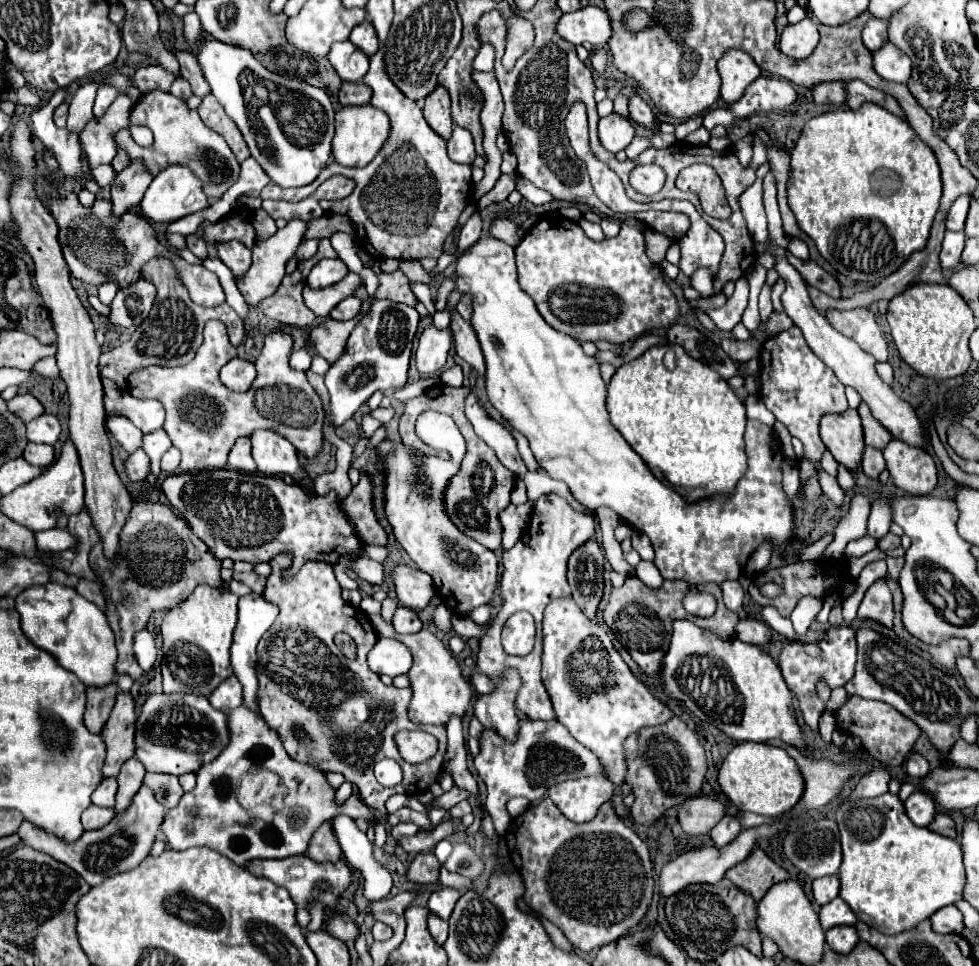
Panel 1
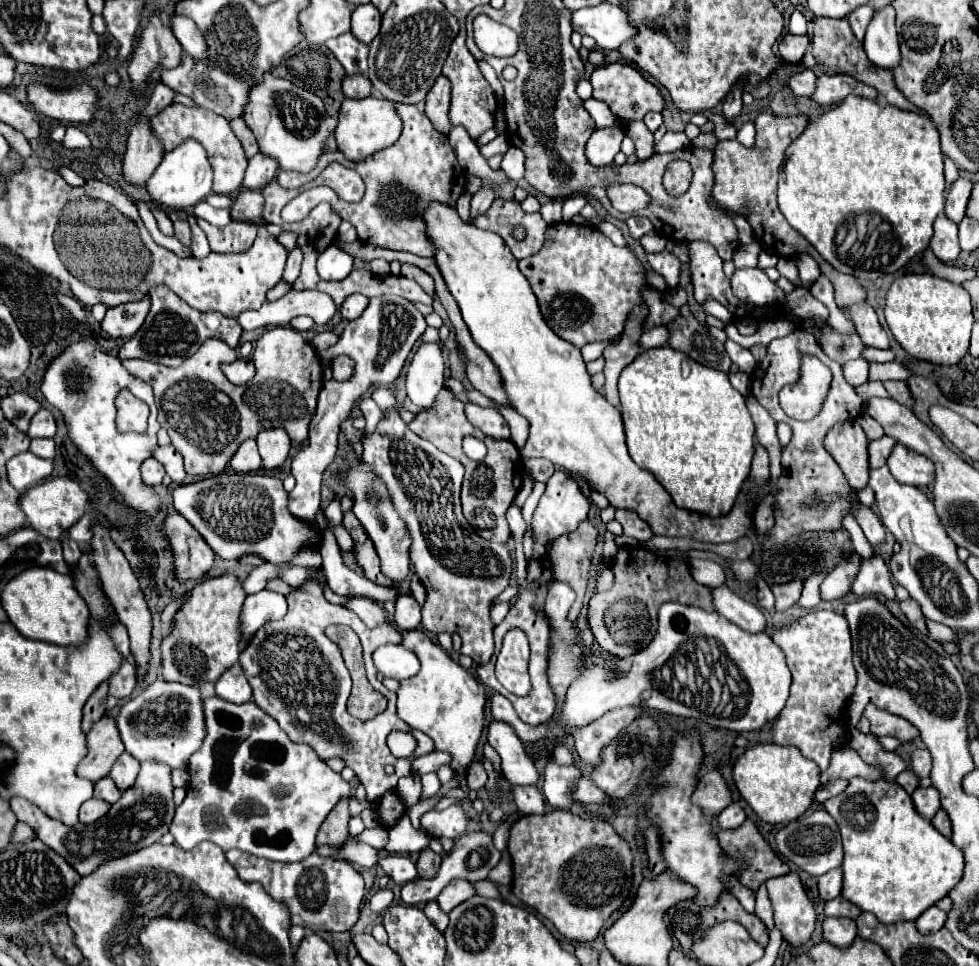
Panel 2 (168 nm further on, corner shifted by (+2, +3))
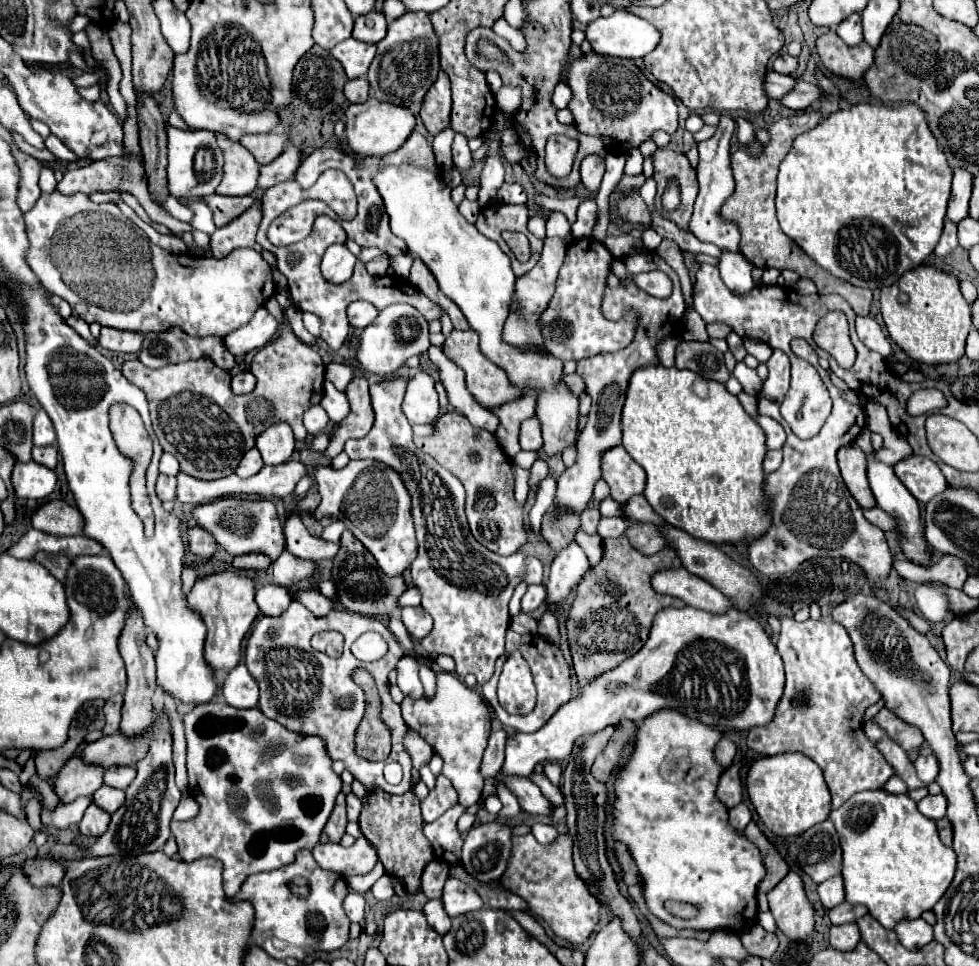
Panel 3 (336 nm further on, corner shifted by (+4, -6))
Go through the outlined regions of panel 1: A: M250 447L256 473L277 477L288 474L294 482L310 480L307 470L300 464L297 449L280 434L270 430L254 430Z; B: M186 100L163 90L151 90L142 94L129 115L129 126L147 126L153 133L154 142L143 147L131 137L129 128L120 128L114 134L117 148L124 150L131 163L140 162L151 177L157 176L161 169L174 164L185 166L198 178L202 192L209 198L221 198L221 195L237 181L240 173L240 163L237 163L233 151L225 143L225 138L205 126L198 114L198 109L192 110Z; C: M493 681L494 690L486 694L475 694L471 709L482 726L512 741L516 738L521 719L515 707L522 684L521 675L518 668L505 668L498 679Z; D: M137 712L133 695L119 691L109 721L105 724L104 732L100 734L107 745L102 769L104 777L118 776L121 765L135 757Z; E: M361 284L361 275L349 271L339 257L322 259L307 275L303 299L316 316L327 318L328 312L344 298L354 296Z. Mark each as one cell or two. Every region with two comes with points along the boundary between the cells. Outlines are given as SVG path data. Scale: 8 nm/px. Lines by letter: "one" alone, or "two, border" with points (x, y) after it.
A: one
B: one
C: one
D: one
E: two, border (349, 272), (338, 281), (326, 287), (317, 289), (312, 289), (308, 286), (304, 287)

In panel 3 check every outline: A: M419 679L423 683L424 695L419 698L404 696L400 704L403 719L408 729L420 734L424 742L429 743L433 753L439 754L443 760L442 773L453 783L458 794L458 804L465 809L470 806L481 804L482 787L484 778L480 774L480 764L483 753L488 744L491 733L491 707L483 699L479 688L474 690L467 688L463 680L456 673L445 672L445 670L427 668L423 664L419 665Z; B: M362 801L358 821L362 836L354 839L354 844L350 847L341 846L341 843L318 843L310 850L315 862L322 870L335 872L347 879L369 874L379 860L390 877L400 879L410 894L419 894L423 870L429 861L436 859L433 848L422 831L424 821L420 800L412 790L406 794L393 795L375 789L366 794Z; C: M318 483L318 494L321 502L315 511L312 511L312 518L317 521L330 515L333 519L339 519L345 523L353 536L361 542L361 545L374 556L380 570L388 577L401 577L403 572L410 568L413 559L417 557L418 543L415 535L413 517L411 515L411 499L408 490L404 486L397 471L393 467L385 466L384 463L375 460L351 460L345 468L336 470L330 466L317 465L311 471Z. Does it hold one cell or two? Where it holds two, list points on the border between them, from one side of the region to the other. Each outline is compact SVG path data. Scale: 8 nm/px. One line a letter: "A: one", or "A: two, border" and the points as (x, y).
A: two, border (435, 669), (434, 692), (430, 696), (424, 695)
B: two, border (362, 836), (374, 847), (379, 859)
C: one

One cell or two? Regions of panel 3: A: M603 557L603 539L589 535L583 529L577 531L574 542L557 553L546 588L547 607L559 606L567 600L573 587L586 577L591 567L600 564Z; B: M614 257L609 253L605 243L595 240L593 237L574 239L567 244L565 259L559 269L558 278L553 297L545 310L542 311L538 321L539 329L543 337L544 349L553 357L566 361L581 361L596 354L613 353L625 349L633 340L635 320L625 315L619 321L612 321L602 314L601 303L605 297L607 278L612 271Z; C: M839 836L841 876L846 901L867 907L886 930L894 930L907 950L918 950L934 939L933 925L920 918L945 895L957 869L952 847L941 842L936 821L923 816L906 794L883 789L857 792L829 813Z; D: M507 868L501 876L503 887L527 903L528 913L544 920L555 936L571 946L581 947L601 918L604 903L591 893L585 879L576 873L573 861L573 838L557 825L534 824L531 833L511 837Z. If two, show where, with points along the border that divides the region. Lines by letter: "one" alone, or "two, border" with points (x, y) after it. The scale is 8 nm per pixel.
A: two, border (574, 540), (586, 555), (587, 561), (591, 566)
B: one
C: two, border (919, 918), (903, 919), (894, 929)
D: two, border (560, 831), (547, 844), (537, 840), (531, 832)

